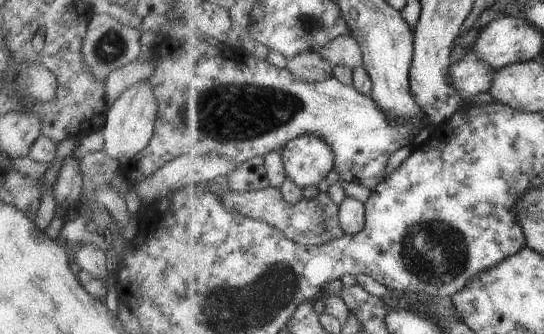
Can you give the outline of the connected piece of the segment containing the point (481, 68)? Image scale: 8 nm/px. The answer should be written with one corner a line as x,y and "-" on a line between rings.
473,55
465,61
452,63
450,67
451,83
466,97
490,91
494,84
494,74
490,63

